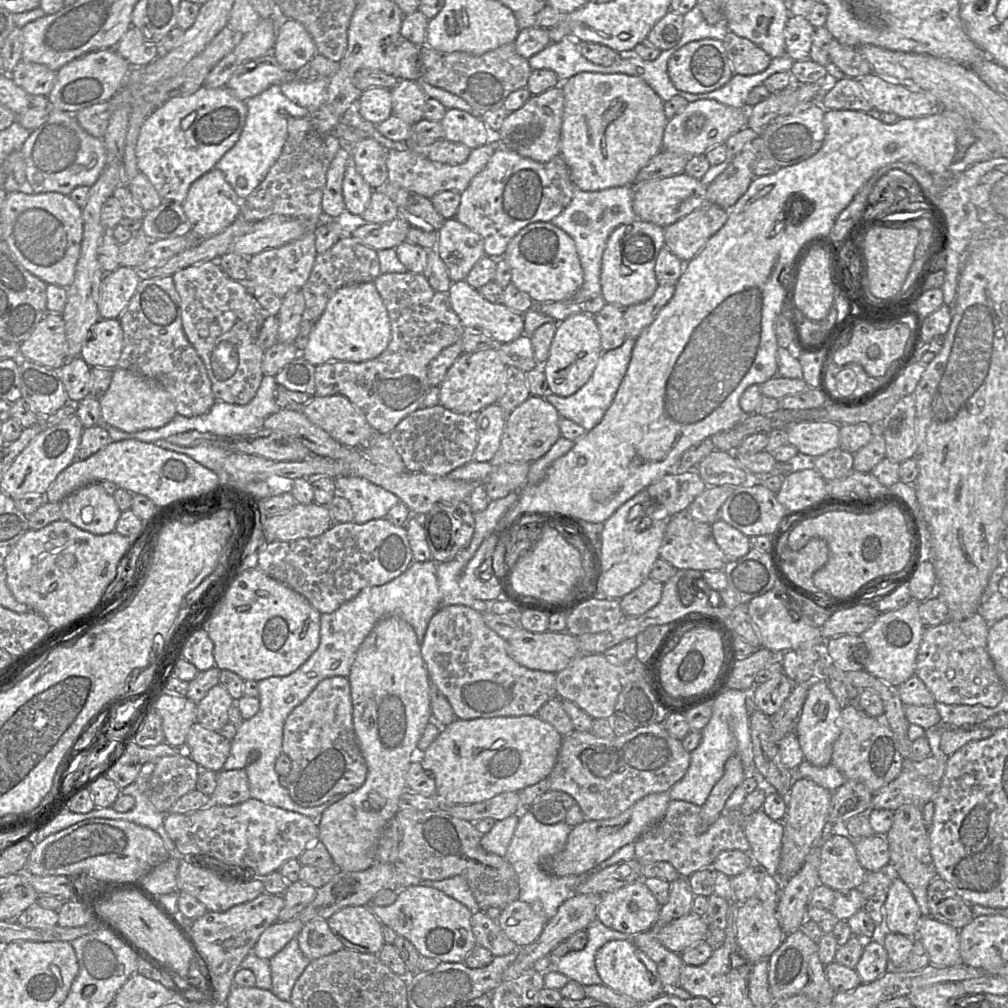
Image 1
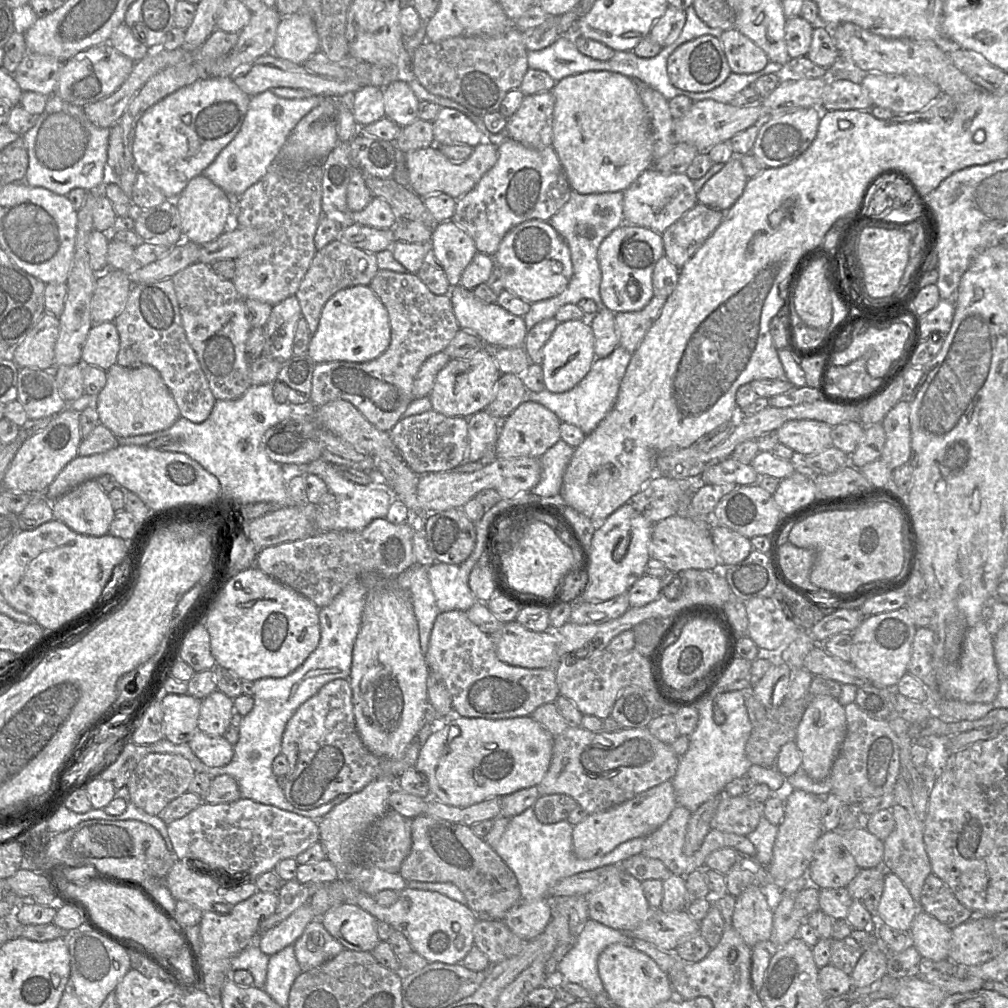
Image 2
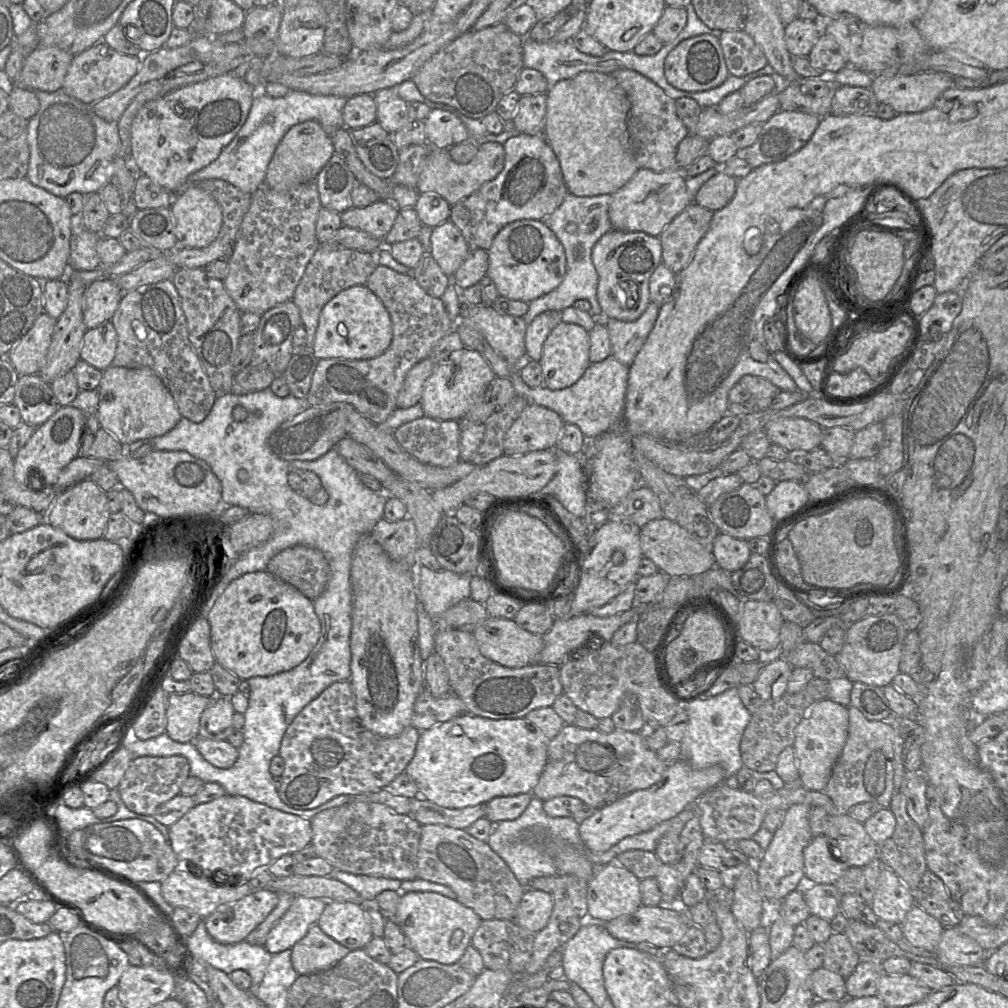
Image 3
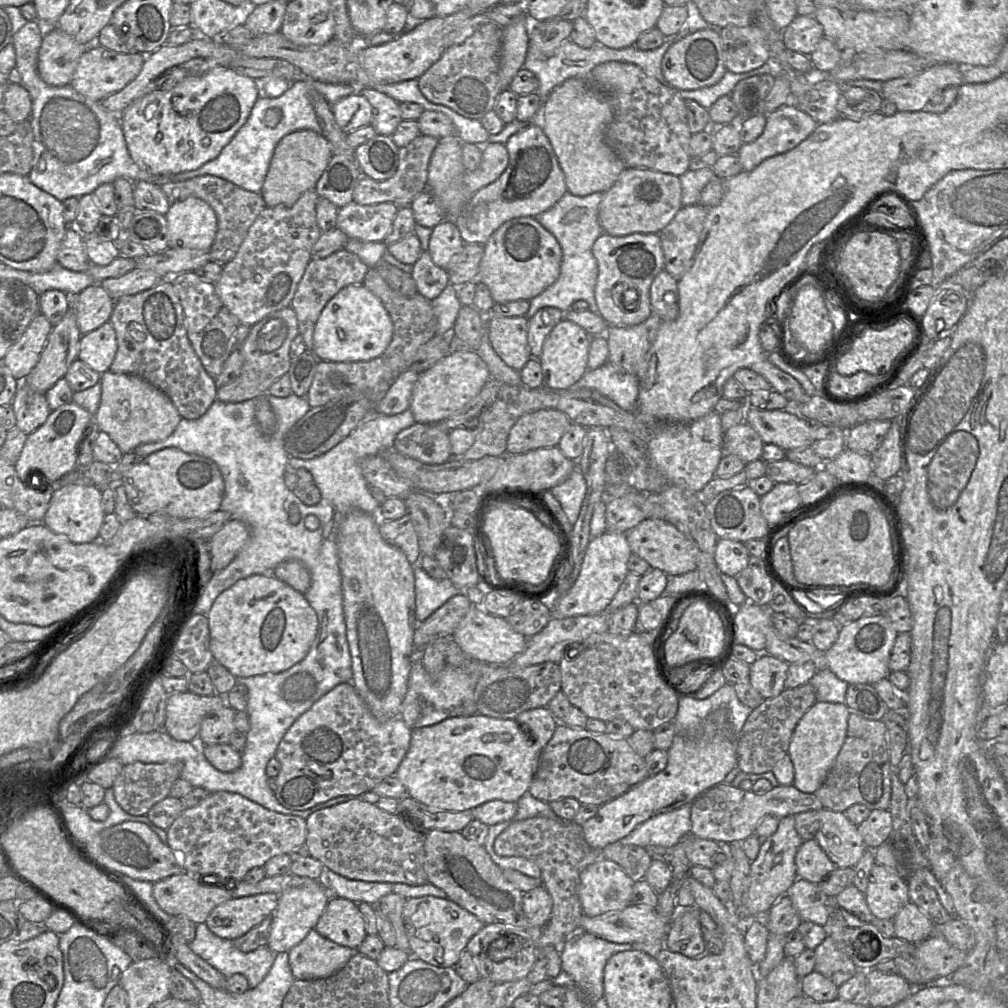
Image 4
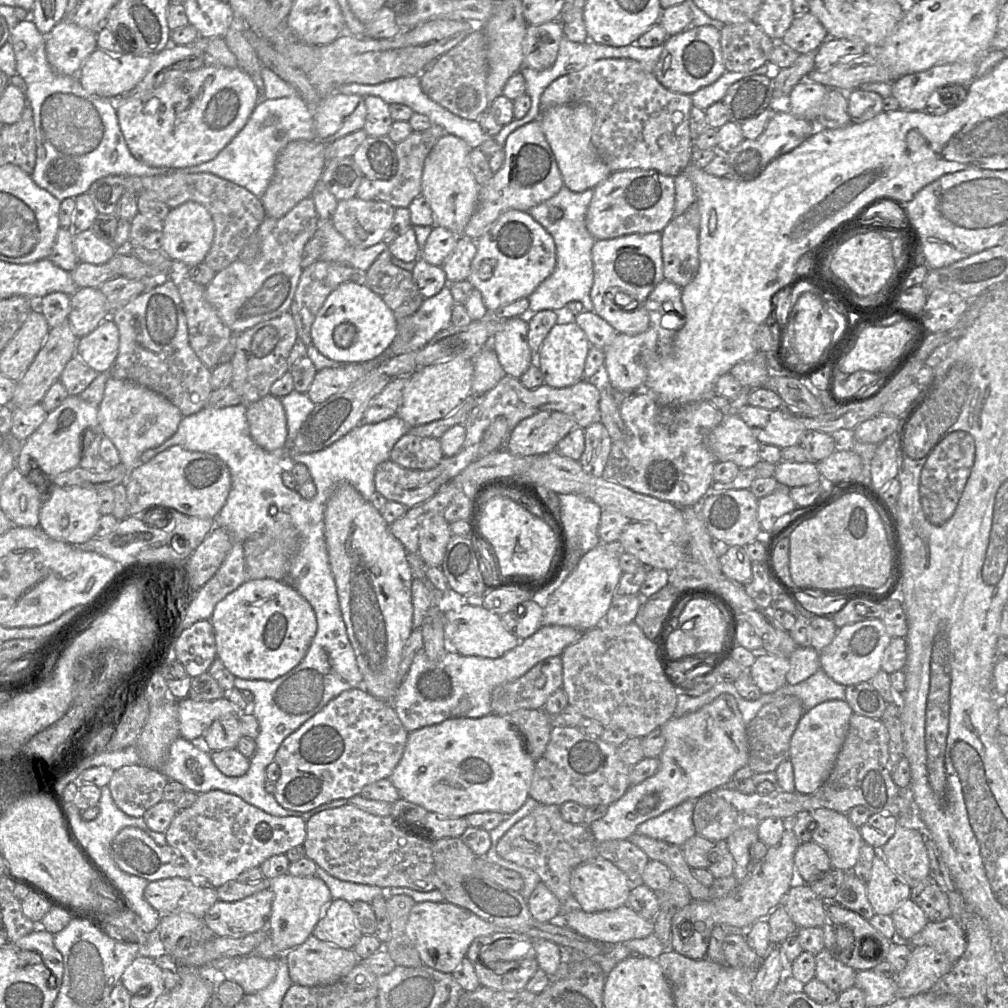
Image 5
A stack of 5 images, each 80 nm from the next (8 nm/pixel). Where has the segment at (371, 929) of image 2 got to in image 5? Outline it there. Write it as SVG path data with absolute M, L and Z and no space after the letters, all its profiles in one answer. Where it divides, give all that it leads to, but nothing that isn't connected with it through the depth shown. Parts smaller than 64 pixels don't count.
M332 899L323 911L312 933L316 938L343 949L353 949L363 935L352 904Z

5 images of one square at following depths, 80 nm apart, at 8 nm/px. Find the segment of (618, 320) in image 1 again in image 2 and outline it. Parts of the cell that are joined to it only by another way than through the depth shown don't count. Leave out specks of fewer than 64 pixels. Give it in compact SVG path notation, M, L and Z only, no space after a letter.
M603 307L592 317L587 318L594 333L596 357L603 358L608 356L619 345L615 314L608 308Z

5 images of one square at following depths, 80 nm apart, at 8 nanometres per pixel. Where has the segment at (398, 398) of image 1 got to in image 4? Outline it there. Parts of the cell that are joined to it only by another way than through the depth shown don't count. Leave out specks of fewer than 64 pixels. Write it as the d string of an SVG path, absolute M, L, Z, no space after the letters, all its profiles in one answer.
M375 267L369 268L363 285L381 300L393 322L393 337L378 357L368 361L331 362L319 360L312 384L306 394L310 407L322 406L333 399L353 393L363 393L376 405L386 394L396 378L403 372L408 361L419 347L436 335L437 318L431 302L418 292L412 297L405 297L391 289Z

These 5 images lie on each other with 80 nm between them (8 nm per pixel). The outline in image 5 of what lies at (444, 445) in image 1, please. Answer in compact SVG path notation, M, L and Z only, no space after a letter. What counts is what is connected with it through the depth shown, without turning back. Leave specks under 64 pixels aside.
M407 433L394 445L389 459L413 470L428 470L444 458L440 439L418 437Z

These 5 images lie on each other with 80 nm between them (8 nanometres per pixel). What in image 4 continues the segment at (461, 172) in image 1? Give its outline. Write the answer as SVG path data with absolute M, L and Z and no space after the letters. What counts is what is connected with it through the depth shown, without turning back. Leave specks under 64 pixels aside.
M489 143L482 148L482 159L474 171L464 173L466 193L473 196L481 188L494 182L507 168L509 161L505 144Z

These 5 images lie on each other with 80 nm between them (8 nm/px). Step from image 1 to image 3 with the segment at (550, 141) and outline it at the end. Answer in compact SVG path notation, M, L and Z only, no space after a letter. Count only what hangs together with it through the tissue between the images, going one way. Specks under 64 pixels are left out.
M547 93L521 96L512 127L520 134L544 135Z

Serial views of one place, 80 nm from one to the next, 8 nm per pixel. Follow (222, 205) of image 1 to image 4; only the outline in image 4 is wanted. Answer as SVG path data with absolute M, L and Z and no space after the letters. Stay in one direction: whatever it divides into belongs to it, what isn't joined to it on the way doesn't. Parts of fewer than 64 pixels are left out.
M197 197L174 202L165 214L170 248L209 251L218 228L212 207Z

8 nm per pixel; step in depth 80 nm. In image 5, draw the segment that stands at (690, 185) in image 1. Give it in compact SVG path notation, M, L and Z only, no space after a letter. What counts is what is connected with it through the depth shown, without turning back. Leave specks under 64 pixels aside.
M623 170L611 173L594 188L586 216L588 231L595 240L661 232L674 217L674 178L656 170Z

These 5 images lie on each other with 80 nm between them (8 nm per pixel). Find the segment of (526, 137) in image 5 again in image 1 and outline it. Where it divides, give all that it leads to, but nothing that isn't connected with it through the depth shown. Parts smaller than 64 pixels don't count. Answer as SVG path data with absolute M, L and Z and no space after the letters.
M499 149L461 194L460 206L455 217L482 237L486 256L499 259L504 256L510 241L523 228L535 222L551 222L561 214L572 201L575 188L569 168L561 155L549 162L540 163L515 152Z

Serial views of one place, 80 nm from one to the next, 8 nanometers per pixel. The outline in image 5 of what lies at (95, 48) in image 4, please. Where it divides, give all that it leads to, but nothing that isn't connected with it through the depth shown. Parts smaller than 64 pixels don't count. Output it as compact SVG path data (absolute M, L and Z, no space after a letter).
M96 48L82 64L77 77L87 92L105 99L117 100L132 91L144 78L153 56L137 53L109 53Z

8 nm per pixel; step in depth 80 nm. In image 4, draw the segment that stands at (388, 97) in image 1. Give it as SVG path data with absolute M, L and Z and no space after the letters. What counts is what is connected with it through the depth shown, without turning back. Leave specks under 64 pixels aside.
M361 94L347 96L331 106L337 125L345 132L369 126L372 119L372 107Z

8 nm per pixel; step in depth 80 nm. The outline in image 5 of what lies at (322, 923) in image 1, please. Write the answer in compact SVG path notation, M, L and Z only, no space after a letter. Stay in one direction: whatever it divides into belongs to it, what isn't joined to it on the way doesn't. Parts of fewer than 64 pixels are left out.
M311 934L305 942L285 954L289 976L294 984L301 986L325 986L347 975L360 961L353 949L333 946Z

